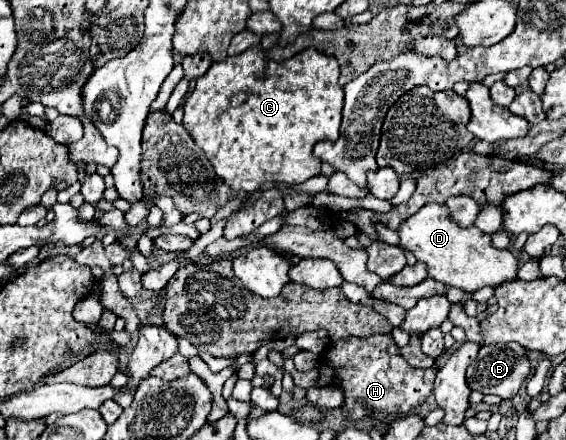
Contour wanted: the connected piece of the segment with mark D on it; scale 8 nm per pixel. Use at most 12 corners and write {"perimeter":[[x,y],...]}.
{"perimeter":[[429,202],[399,224],[437,282],[475,292],[517,278],[517,258]]}

